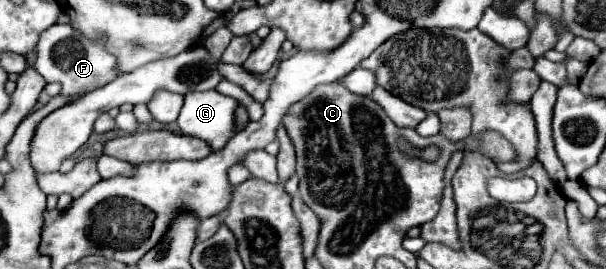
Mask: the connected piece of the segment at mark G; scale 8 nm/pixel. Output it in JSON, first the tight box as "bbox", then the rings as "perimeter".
{"bbox":[176,91,238,151],"perimeter":[[[194,91],[184,97],[184,107],[176,119],[186,135],[194,135],[219,151],[235,135],[234,109],[238,101],[218,91]]]}

